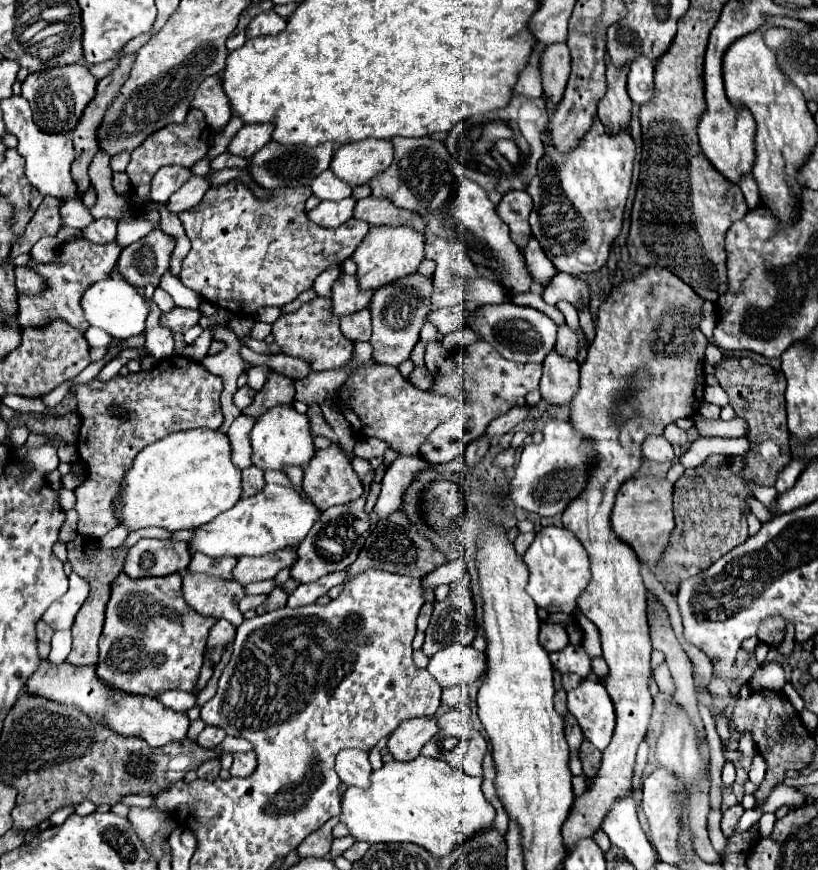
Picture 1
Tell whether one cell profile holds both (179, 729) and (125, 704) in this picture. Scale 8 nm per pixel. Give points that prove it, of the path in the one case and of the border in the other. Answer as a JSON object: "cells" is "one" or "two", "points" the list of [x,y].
{"cells":"one","points":[[177,732]]}

